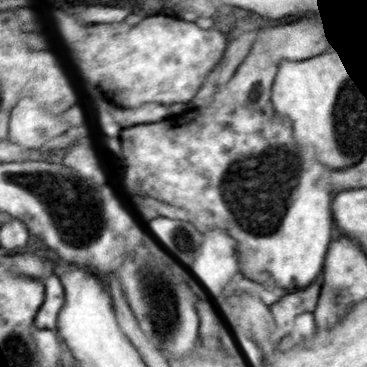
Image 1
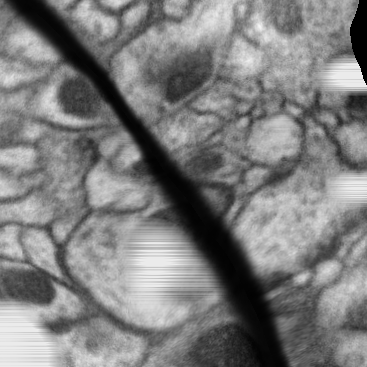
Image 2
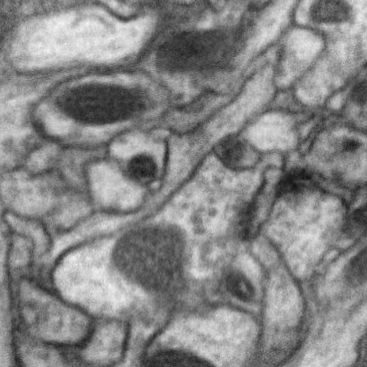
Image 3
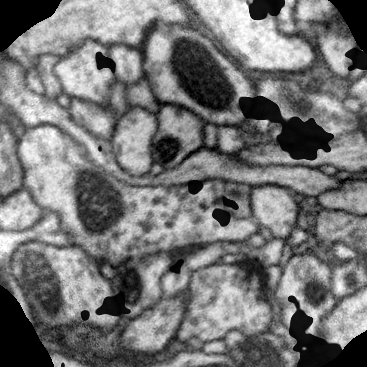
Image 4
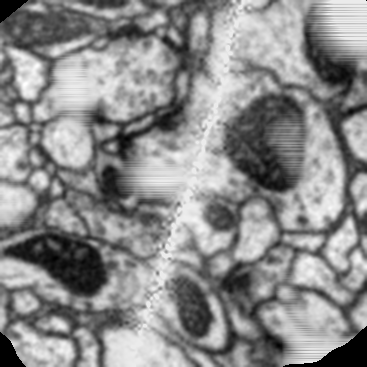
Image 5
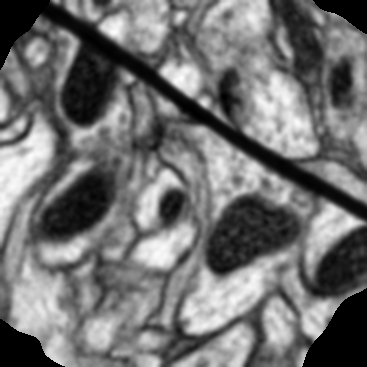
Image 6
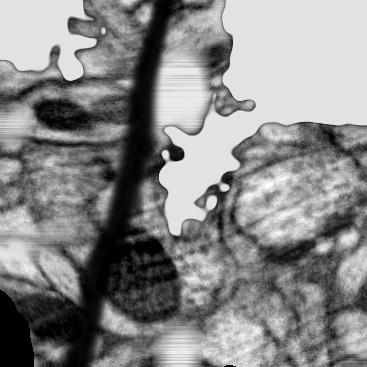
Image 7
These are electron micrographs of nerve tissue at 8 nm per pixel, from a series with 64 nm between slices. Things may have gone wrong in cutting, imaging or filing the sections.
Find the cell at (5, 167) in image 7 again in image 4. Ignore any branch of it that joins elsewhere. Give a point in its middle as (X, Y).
(129, 67)

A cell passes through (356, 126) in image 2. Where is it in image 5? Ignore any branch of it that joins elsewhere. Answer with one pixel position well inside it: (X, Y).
(31, 75)

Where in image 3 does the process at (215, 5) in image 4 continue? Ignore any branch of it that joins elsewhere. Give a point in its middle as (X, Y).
(90, 36)

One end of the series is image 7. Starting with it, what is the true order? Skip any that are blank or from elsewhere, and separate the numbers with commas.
7, 2, 5, 1, 6, 3, 4

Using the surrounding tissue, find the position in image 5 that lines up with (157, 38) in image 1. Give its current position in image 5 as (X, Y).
(124, 57)

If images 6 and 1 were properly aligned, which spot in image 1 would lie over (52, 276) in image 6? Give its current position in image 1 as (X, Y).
(194, 350)

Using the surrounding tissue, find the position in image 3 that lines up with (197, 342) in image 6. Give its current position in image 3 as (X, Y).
(48, 288)

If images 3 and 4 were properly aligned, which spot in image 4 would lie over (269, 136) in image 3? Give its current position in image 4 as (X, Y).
(275, 214)

